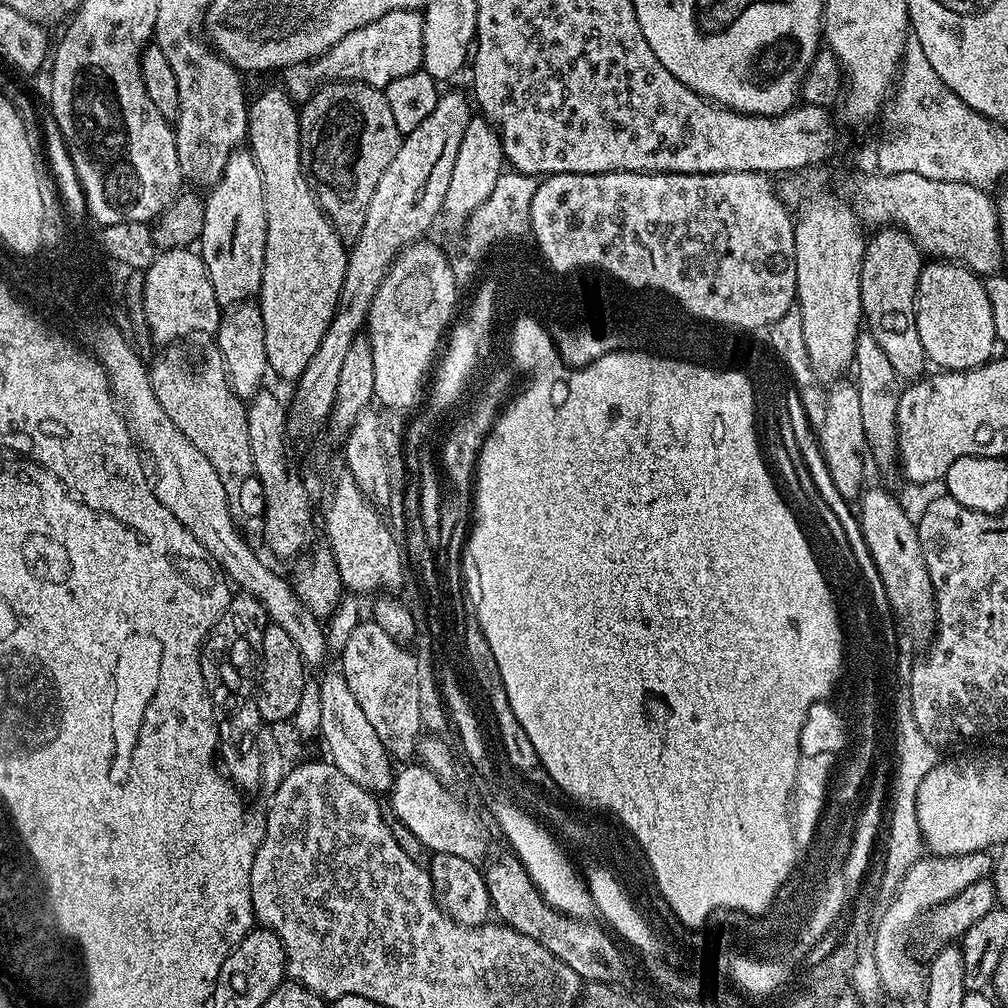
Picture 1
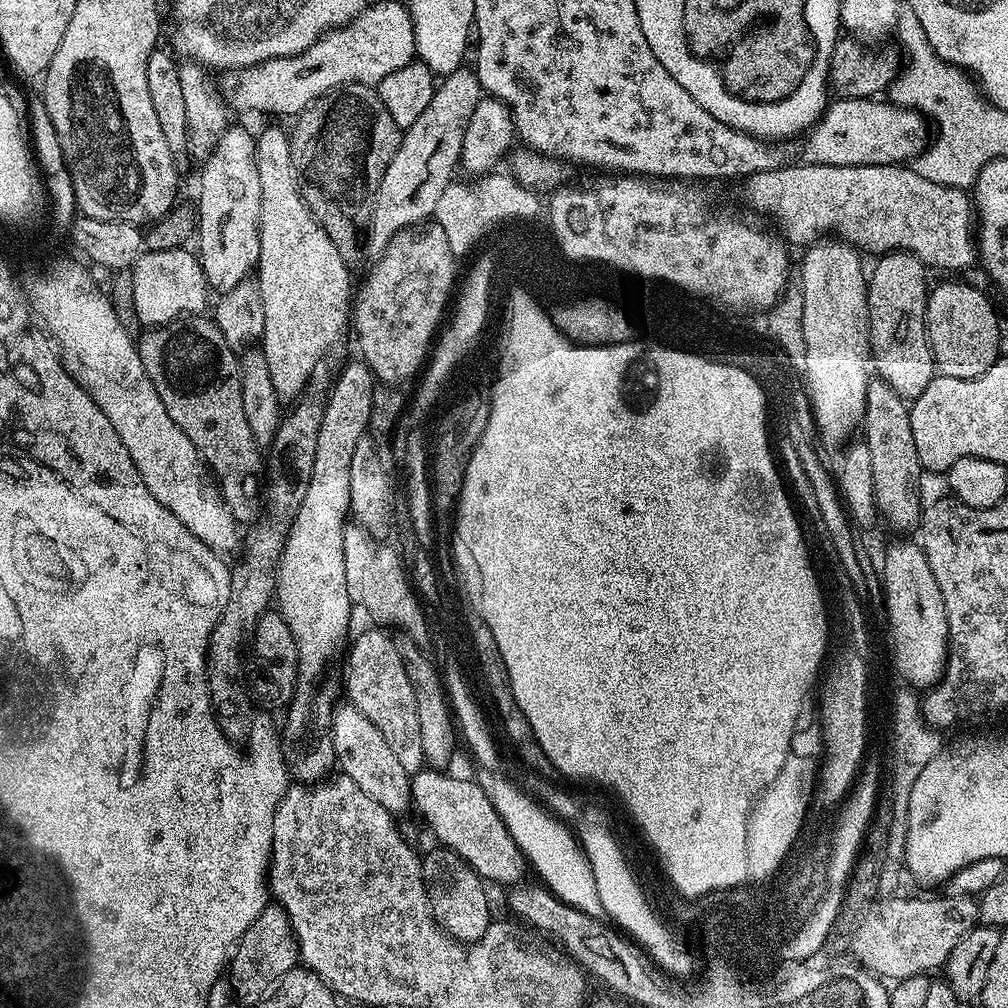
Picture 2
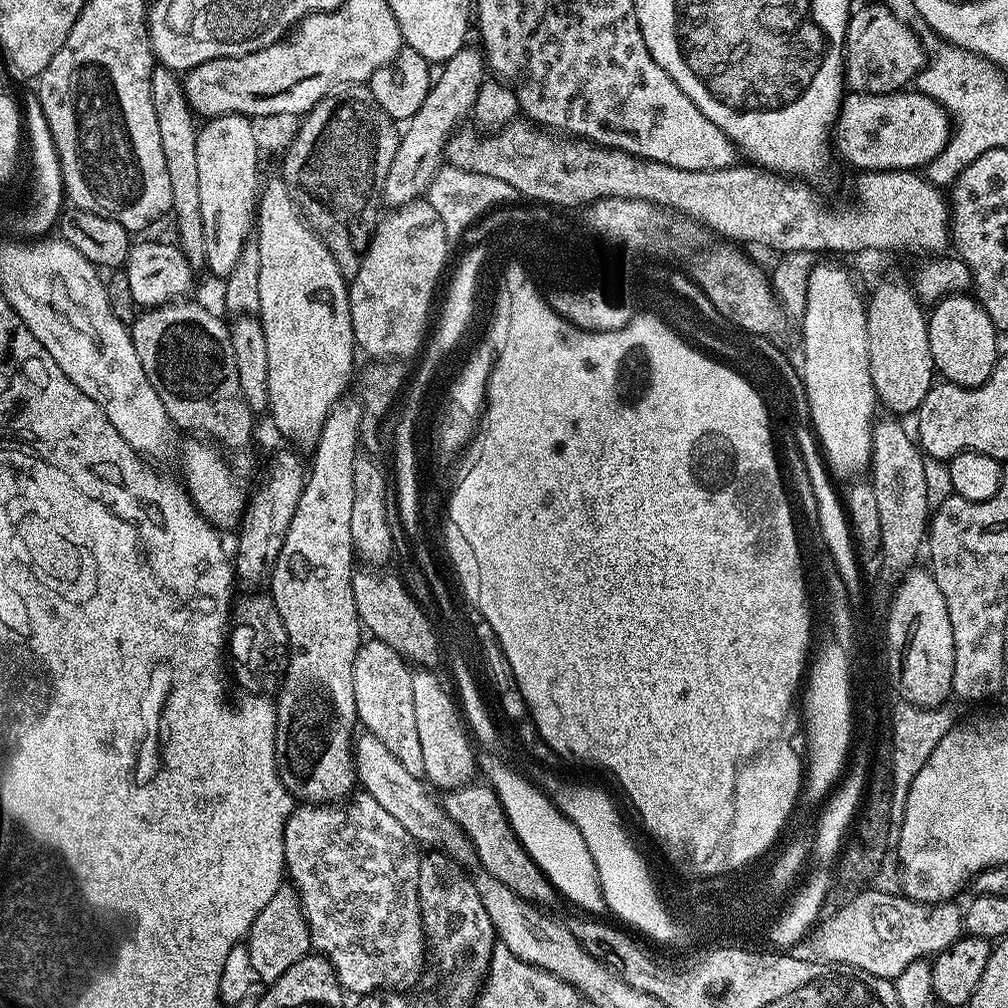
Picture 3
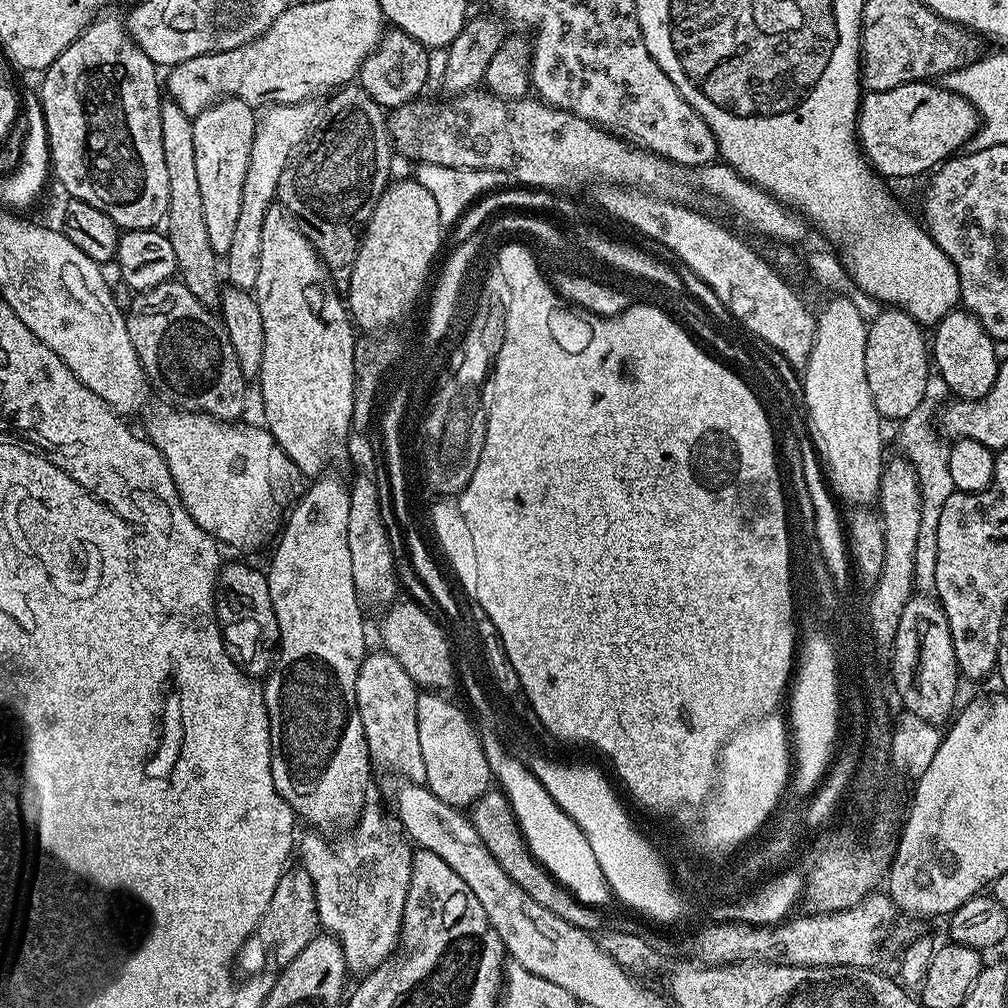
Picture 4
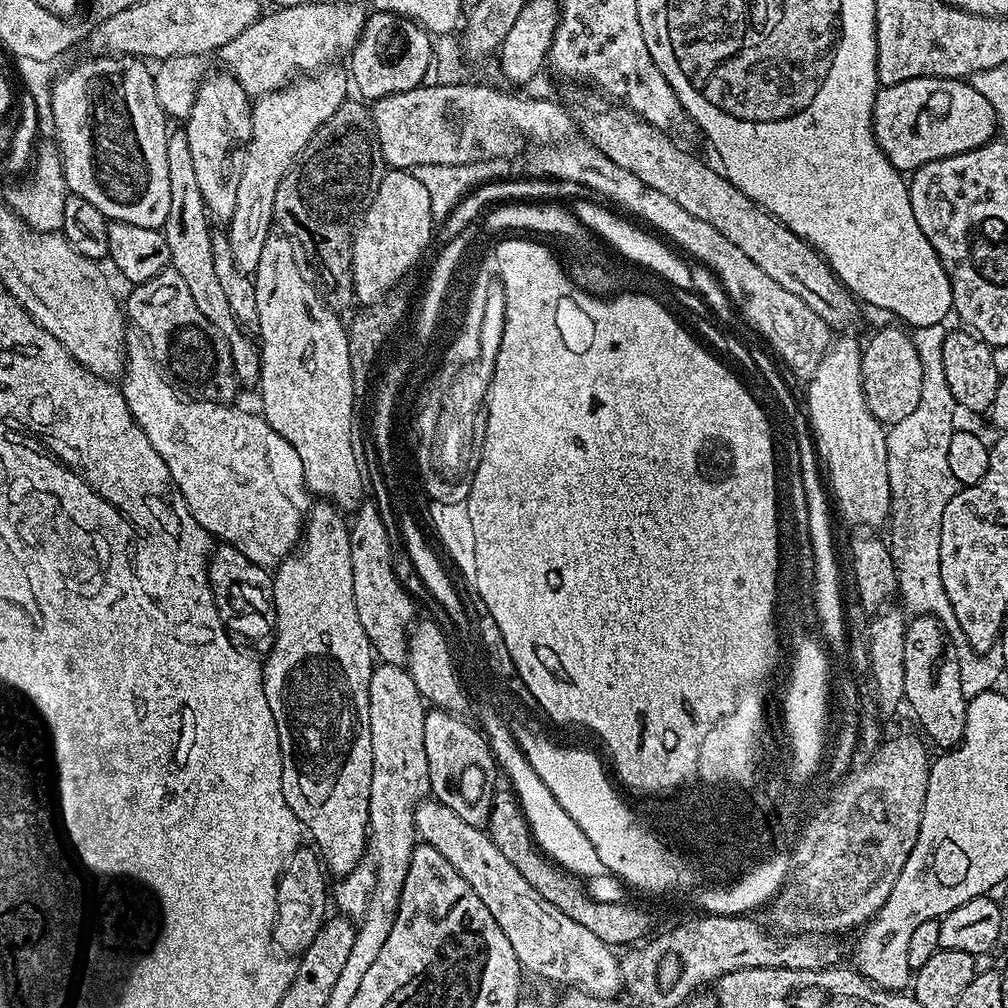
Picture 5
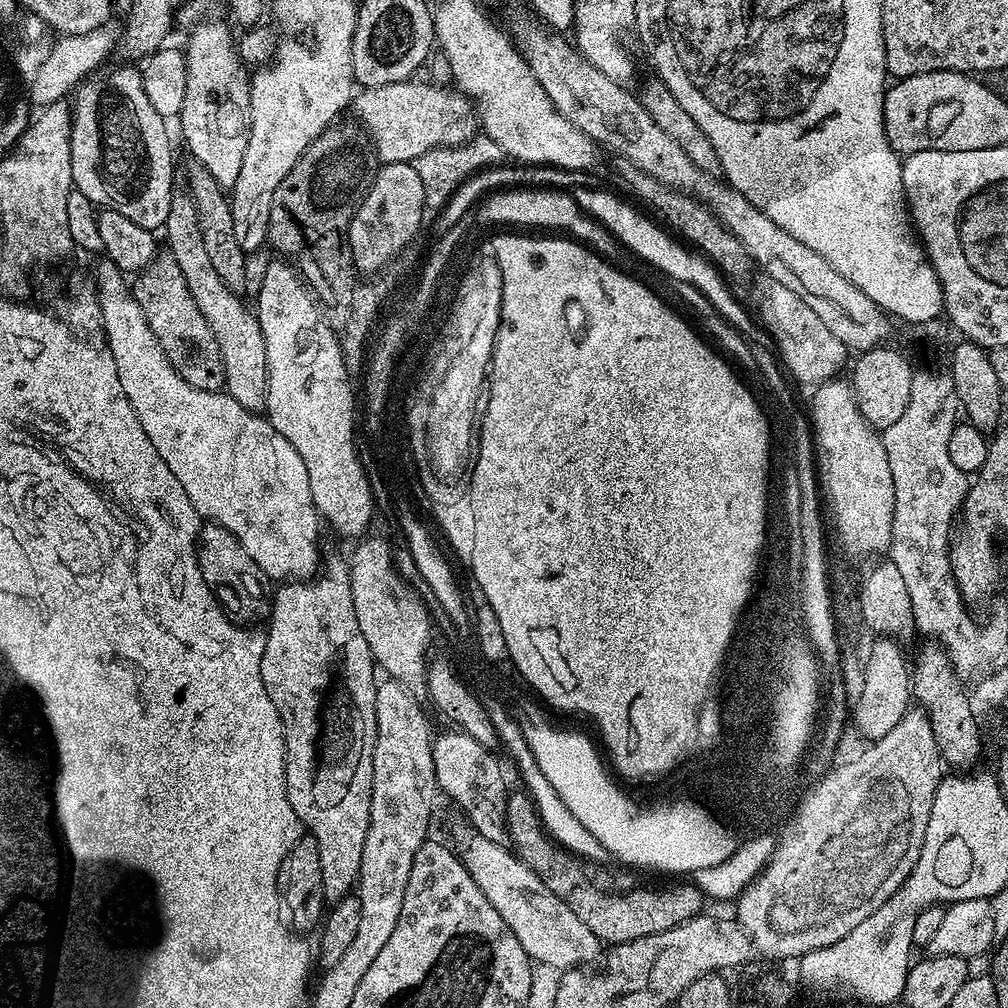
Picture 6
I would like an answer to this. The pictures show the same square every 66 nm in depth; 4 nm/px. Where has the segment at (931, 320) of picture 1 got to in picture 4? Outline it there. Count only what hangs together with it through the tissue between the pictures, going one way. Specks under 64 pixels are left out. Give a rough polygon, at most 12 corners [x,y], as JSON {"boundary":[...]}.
{"boundary":[[967,310],[935,325],[930,360],[953,397],[996,380],[996,341]]}

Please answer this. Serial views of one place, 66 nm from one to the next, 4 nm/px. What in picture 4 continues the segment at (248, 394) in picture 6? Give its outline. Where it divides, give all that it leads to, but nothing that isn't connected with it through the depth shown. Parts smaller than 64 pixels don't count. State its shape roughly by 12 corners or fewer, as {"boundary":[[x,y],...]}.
{"boundary":[[161,99],[170,178],[166,235],[179,279],[206,306],[218,296],[192,117]]}

